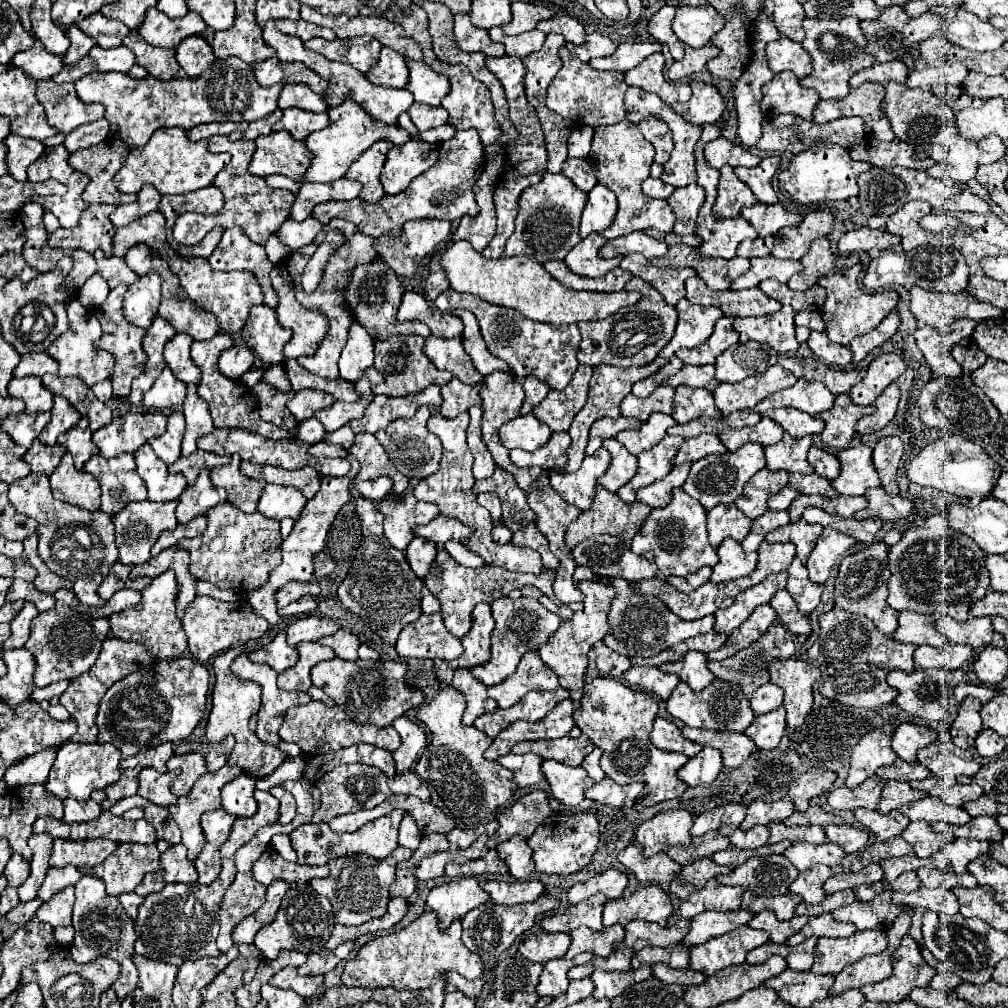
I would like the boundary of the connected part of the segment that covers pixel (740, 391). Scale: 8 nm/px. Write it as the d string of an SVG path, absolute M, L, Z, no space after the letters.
M773 364L763 374L749 376L735 384L719 384L713 392L717 408L723 412L723 416L729 416L731 412L755 408L757 402L771 396L777 390L785 390L797 382L797 376L783 370L781 366Z

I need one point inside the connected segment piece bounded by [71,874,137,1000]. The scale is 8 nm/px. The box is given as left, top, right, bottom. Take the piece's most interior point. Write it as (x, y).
(101, 927)

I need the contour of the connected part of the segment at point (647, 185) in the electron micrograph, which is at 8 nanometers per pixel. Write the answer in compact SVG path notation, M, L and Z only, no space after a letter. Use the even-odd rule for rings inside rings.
M647 178L643 182L643 192L649 196L649 198L669 198L671 192L675 188L671 184L665 184L661 178Z

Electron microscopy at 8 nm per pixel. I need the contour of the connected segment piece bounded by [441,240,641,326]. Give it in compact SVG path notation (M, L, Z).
M459 240L451 248L447 248L447 252L441 256L441 268L445 270L445 276L453 290L479 296L481 300L495 306L507 306L519 310L523 316L535 322L545 322L553 326L577 324L583 320L603 320L615 314L619 308L631 306L641 298L639 292L627 292L627 290L613 294L599 294L599 292L565 288L553 276L549 276L539 262L527 256L525 258L503 256L497 260L487 260L475 248L471 248L471 242L467 240Z

